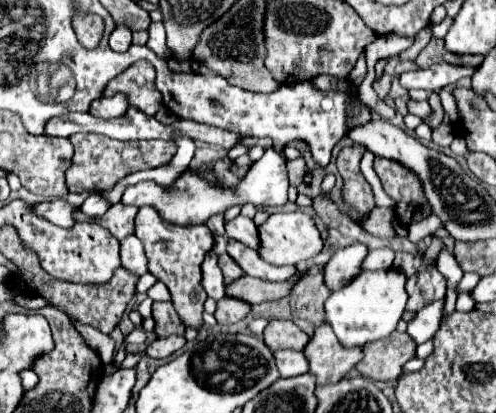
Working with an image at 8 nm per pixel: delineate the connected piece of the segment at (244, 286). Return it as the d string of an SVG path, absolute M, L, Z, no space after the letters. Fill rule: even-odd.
M241 276L225 286L225 294L229 298L237 298L237 300L243 300L253 306L253 304L279 300L279 298L287 296L291 292L291 286L297 280L299 278L293 276L287 282L267 282L267 280L259 280L259 278L251 278L251 276Z

